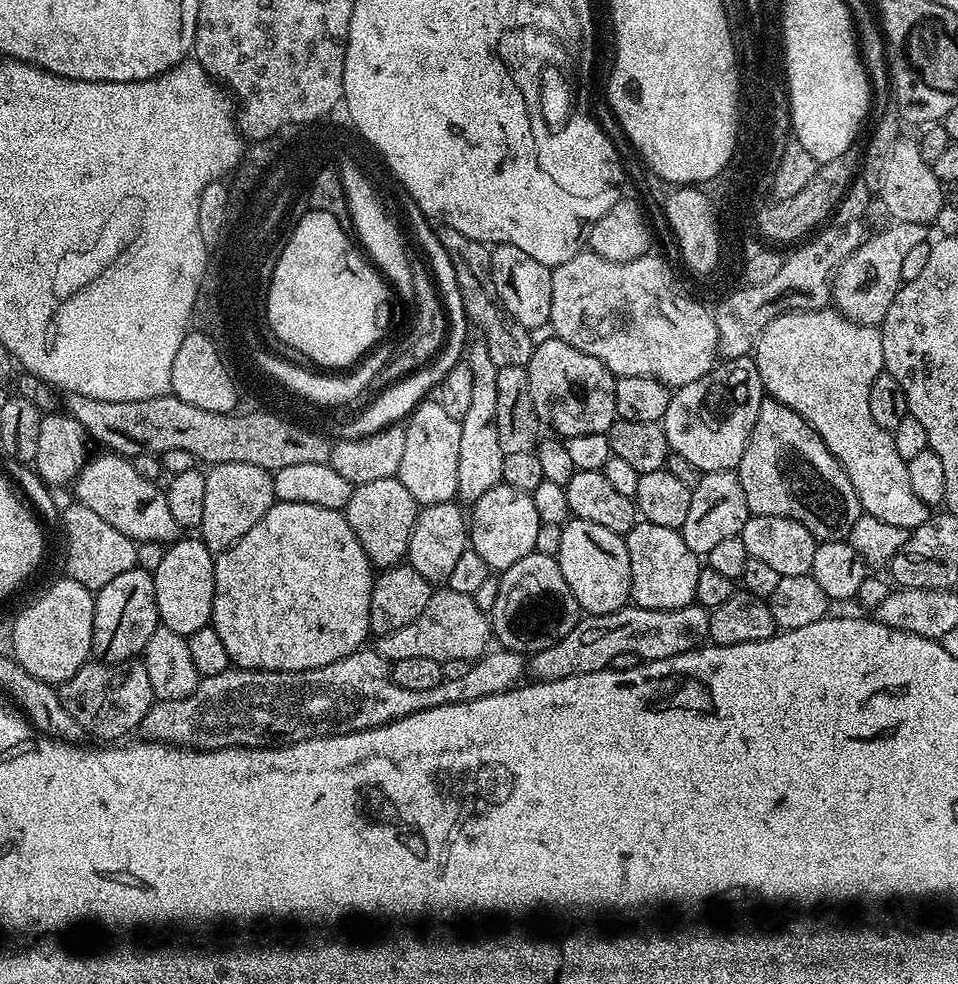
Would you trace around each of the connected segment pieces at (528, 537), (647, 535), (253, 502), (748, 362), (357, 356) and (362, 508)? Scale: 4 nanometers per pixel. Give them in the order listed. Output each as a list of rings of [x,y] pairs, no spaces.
[[[501,482],[498,486],[486,490],[486,494],[475,500],[471,508],[470,548],[471,551],[482,554],[489,569],[509,568],[514,566],[514,562],[526,558],[534,551],[534,538],[538,538],[541,522],[529,493],[514,490],[514,486],[506,486]]]
[[[638,522],[630,529],[626,539],[632,579],[630,600],[635,607],[674,610],[695,601],[702,560],[693,554],[690,546],[686,546],[677,529]]]
[[[250,462],[214,464],[204,472],[204,477],[206,499],[198,536],[213,554],[219,554],[246,538],[246,533],[252,527],[258,526],[258,522],[262,522],[266,510],[270,510],[277,503],[274,482],[272,473]]]
[[[751,355],[739,356],[733,360],[721,359],[705,376],[672,392],[670,406],[666,406],[666,414],[662,421],[669,449],[682,454],[682,458],[692,463],[701,474],[739,469],[742,454],[750,442],[754,422],[758,422],[758,410],[764,399],[766,399],[764,383]]]
[[[305,211],[278,257],[269,282],[267,316],[271,335],[297,348],[306,359],[321,364],[319,367],[324,370],[344,370],[348,368],[347,364],[355,365],[384,340],[382,338],[392,324],[393,293],[384,276],[369,263],[365,253],[348,235],[345,228],[338,226],[334,214]]]
[[[396,476],[378,478],[378,482],[353,487],[346,515],[373,569],[393,568],[407,557],[417,511],[414,494],[410,494],[410,490],[406,490]]]

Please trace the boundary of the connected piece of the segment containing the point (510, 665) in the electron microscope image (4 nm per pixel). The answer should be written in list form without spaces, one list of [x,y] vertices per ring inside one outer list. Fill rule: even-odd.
[[[497,647],[485,652],[479,660],[469,663],[466,675],[462,678],[445,679],[434,690],[402,690],[402,686],[394,682],[389,661],[383,660],[375,650],[364,651],[351,652],[338,662],[330,662],[330,666],[301,672],[258,672],[250,668],[229,666],[222,674],[203,677],[194,694],[186,698],[153,703],[146,718],[142,718],[139,731],[144,732],[145,741],[159,742],[185,750],[214,752],[219,748],[270,748],[297,744],[319,736],[341,736],[370,730],[422,710],[458,702],[474,702],[490,694],[508,692],[517,687],[526,676],[525,653]]]

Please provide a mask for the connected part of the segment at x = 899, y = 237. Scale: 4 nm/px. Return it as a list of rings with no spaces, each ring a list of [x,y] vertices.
[[[900,224],[897,229],[897,232],[880,232],[869,240],[867,237],[842,265],[842,272],[852,276],[852,280],[844,284],[845,290],[852,292],[852,296],[848,292],[840,292],[837,296],[835,293],[834,304],[843,315],[858,324],[878,326],[883,322],[886,310],[890,310],[890,302],[894,302],[900,289],[902,262],[906,254],[929,239],[929,229],[922,224]]]

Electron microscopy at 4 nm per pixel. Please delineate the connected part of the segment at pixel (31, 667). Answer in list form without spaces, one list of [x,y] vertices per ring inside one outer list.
[[[62,576],[40,598],[26,607],[12,626],[12,656],[20,668],[36,680],[59,686],[89,661],[92,653],[95,595],[76,579]]]

